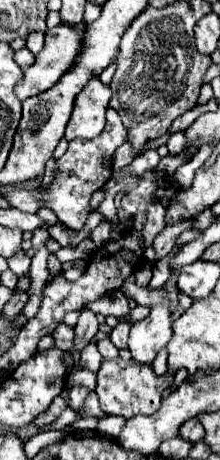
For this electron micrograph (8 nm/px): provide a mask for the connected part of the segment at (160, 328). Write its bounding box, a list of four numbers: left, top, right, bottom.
[121,278,173,366]

